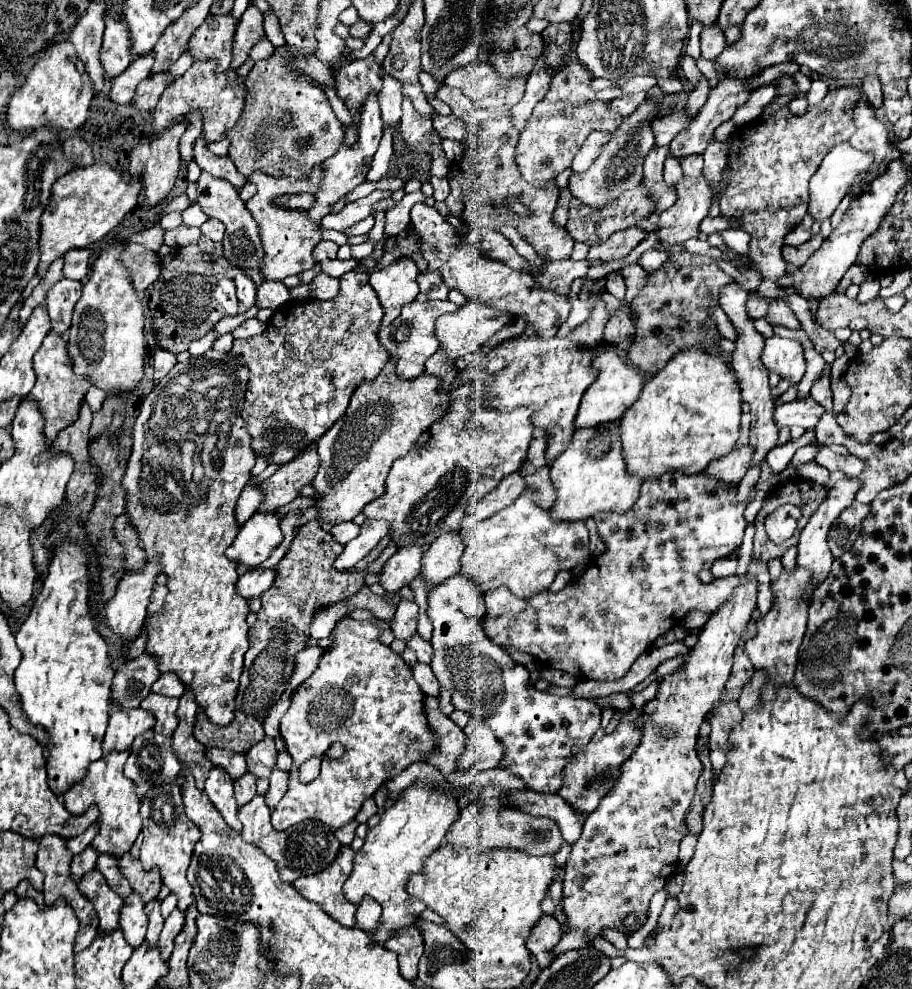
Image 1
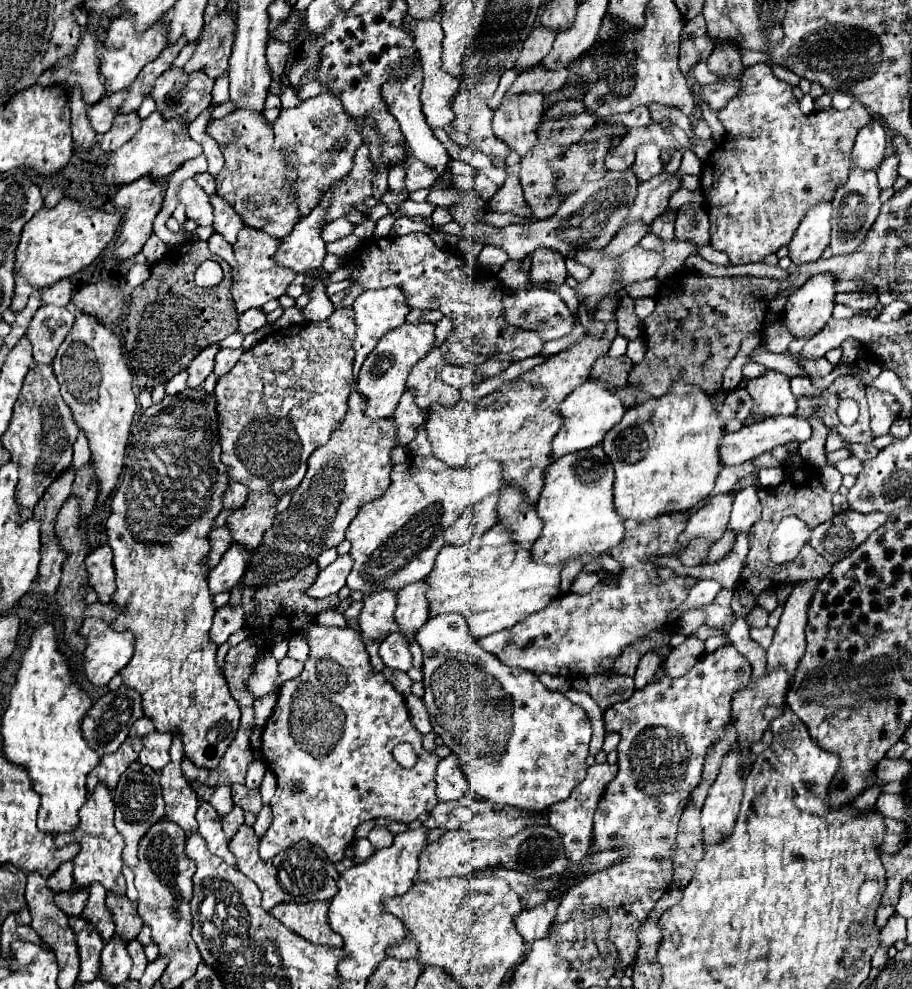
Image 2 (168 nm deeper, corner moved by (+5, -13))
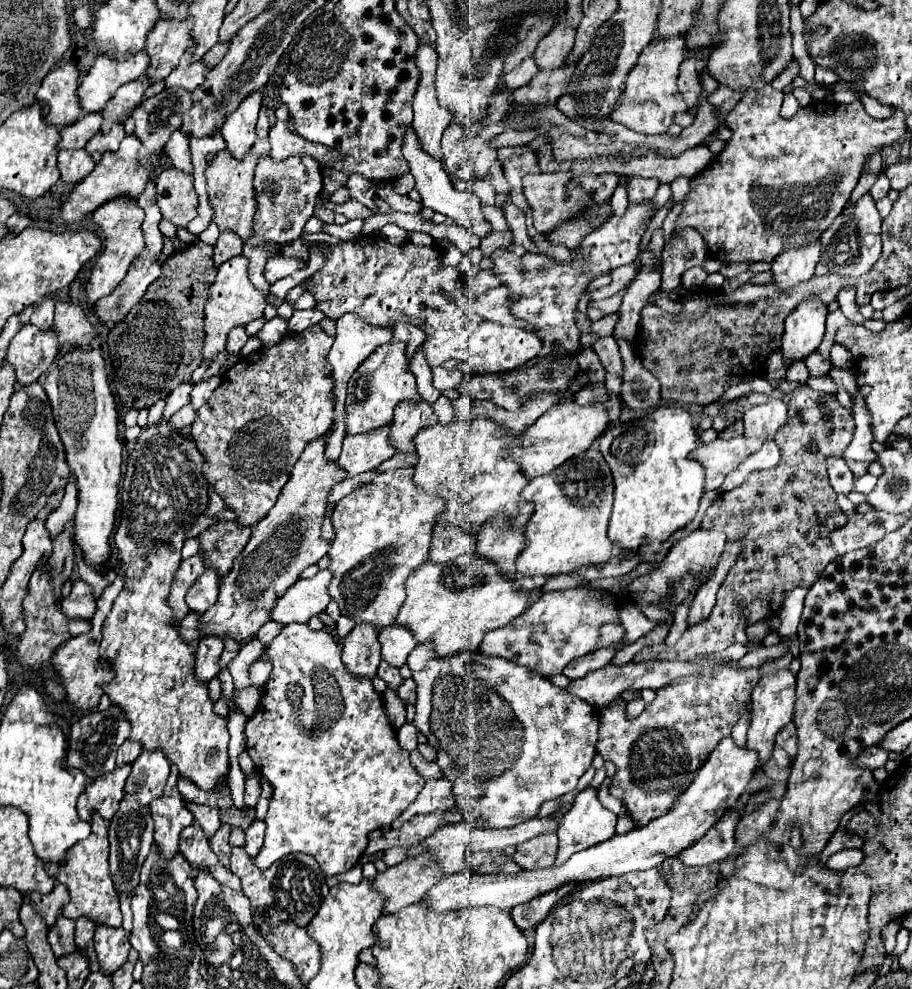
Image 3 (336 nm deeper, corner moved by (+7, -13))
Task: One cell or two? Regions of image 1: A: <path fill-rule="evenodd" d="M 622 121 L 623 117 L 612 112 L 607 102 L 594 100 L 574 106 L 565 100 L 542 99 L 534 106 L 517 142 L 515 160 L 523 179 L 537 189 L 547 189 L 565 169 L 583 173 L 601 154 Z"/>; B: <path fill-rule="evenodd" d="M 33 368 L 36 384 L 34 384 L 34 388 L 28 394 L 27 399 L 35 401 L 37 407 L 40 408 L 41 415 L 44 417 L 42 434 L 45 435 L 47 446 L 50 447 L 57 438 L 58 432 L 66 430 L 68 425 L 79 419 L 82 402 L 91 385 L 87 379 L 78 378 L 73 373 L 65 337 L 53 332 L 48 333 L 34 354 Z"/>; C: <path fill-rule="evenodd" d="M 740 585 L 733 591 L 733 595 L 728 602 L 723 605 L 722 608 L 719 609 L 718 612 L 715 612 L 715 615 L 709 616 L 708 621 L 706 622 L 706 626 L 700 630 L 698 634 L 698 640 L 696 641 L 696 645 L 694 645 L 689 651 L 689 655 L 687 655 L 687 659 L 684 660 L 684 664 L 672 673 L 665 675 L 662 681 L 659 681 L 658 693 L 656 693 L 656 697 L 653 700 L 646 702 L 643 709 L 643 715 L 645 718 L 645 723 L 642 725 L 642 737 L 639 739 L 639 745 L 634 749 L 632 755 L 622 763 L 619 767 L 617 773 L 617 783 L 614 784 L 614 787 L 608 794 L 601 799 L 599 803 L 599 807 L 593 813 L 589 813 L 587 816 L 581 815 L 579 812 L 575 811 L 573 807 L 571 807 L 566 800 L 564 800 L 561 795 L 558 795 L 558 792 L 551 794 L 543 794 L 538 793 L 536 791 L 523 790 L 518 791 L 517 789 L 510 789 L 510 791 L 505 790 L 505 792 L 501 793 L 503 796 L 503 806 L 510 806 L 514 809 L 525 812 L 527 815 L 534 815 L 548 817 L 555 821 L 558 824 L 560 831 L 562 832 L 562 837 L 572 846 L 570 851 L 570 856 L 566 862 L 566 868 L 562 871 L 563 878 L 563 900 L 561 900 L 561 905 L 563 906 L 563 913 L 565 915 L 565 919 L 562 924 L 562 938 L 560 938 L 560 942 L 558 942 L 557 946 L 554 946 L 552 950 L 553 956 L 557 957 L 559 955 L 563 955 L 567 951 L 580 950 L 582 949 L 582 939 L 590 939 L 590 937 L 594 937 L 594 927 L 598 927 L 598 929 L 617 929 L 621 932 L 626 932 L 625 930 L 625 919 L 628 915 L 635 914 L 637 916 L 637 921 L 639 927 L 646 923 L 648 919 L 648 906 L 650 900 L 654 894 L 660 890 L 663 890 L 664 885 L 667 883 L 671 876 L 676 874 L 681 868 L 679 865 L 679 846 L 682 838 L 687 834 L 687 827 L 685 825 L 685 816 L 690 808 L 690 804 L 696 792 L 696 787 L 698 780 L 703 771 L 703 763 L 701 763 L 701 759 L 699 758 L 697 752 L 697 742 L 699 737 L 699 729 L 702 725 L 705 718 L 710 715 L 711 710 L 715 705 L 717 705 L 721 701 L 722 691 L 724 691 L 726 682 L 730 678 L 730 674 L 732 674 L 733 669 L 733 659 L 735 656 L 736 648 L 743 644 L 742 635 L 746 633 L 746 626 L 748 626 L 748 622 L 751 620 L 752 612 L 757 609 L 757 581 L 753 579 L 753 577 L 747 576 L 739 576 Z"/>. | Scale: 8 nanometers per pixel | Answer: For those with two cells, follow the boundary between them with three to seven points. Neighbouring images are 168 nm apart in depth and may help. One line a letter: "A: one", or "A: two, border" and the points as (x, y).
A: two, border (611, 133), (607, 130), (593, 131), (573, 156), (571, 168)
B: one
C: two, border (586, 816), (582, 823), (580, 836), (573, 845)

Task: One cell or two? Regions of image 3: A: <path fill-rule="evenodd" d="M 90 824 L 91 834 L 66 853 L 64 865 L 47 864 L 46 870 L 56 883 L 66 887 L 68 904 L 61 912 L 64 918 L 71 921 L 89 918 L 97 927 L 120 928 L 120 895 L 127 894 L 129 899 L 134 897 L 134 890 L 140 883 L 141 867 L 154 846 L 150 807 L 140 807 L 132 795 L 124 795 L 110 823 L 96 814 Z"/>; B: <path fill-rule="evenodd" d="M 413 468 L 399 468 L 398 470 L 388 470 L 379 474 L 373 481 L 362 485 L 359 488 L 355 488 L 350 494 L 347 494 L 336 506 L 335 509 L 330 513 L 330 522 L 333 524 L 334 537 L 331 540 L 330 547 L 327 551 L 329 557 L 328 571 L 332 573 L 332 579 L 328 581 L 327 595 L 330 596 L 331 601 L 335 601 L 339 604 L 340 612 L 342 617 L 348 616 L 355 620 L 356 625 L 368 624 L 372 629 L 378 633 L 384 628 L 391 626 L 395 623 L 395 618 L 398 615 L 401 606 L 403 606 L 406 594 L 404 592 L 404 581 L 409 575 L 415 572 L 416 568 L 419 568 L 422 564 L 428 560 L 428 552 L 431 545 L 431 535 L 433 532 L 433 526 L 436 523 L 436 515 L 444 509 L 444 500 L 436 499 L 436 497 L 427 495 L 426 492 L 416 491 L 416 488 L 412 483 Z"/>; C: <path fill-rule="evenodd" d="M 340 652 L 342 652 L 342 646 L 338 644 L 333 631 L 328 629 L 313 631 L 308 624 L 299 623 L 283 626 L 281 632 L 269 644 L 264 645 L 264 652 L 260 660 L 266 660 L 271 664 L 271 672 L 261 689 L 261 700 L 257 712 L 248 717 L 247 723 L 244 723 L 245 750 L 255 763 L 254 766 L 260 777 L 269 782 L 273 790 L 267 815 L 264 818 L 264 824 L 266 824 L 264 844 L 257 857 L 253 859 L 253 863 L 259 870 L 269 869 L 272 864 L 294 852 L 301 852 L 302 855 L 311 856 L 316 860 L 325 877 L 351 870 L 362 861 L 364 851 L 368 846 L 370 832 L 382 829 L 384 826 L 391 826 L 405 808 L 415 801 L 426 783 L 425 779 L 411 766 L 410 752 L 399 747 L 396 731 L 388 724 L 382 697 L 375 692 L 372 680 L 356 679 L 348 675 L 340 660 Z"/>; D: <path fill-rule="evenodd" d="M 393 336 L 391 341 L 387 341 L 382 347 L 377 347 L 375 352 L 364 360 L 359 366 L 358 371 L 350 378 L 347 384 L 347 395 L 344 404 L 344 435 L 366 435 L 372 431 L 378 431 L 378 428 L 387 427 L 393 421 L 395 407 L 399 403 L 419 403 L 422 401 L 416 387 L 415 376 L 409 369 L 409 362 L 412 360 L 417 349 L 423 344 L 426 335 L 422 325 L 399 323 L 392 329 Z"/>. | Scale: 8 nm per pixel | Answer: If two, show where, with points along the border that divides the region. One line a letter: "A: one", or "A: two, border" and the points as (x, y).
A: two, border (108, 823), (108, 874), (114, 890), (119, 895)
B: one
C: one
D: two, border (389, 341), (401, 341), (404, 344), (405, 357), (409, 361)

